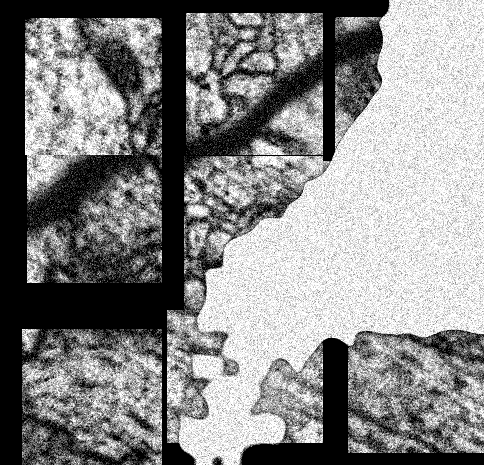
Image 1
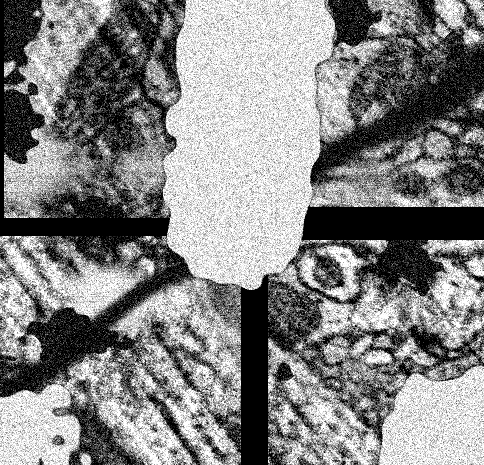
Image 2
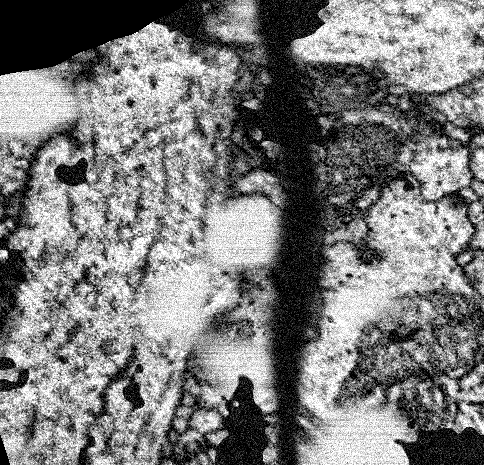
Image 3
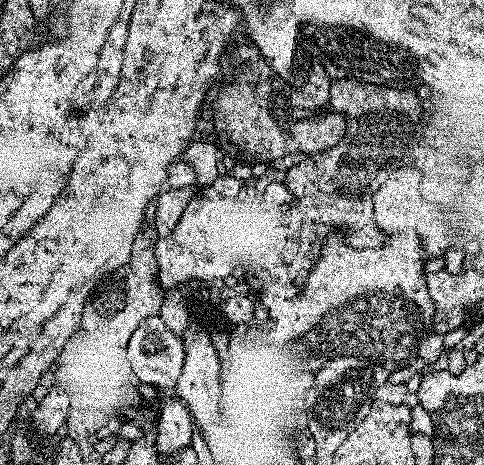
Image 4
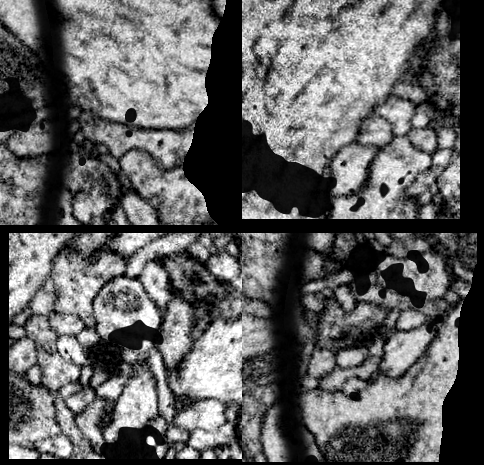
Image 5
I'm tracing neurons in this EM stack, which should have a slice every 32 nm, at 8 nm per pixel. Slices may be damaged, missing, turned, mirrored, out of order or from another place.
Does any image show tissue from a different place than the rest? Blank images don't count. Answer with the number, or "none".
none

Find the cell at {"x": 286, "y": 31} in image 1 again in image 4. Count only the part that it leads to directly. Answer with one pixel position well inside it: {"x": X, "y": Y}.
{"x": 462, "y": 301}

